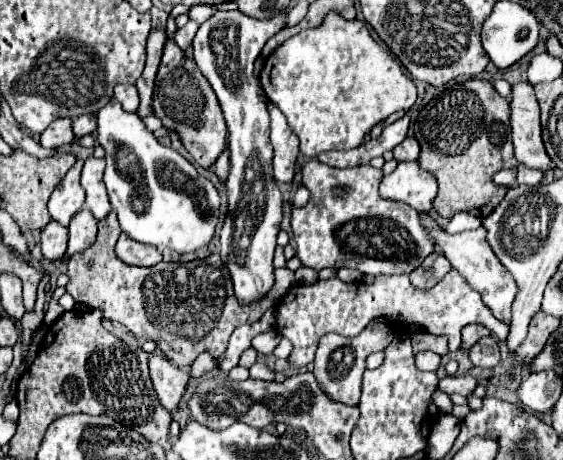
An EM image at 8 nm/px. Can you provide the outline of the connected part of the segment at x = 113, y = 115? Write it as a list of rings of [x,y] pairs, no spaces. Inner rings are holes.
[[[112,100],[98,112],[98,142],[106,150],[104,184],[110,204],[118,214],[122,230],[136,242],[170,248],[178,254],[188,254],[210,244],[220,216],[220,194],[216,186],[198,174],[194,164],[172,148],[164,148],[138,120],[136,114],[122,110]],[[186,184],[200,188],[206,194],[210,216],[200,212],[198,202],[184,190]]]

